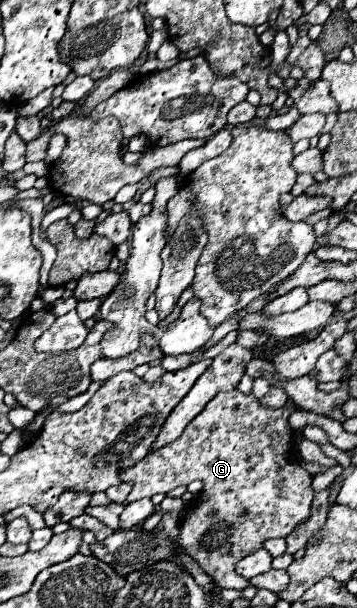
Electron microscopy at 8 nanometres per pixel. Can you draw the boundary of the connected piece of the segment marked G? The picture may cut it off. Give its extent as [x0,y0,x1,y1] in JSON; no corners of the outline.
[121,388,315,588]

